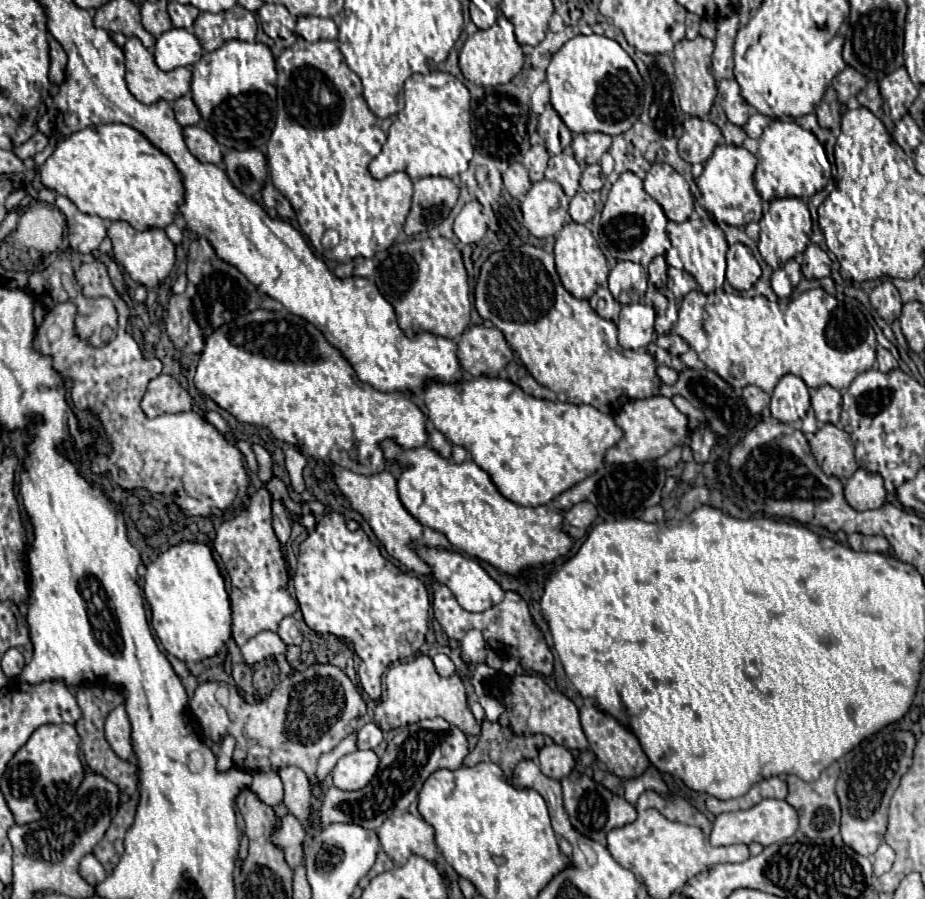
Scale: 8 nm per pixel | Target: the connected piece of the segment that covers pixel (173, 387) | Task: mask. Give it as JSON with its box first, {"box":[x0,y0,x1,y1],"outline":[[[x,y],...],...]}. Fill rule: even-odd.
{"box":[142,374,190,418],"outline":[[[168,374],[156,376],[142,398],[142,410],[148,418],[156,418],[166,412],[186,412],[190,408],[190,394]]]}

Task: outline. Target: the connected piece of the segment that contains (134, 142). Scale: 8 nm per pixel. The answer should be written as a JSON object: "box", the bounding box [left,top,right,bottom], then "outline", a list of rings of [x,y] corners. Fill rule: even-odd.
{"box":[40,124,184,230],"outline":[[[126,124],[88,126],[70,134],[68,138],[60,138],[52,156],[40,166],[40,180],[46,188],[70,198],[80,212],[100,216],[110,222],[124,220],[136,230],[166,228],[174,220],[174,214],[184,198],[182,178],[168,156],[154,148],[138,130]]]}

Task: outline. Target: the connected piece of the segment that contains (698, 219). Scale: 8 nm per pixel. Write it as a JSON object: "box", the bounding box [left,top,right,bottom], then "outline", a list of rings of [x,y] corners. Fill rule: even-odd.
{"box":[666,200,728,294],"outline":[[[694,200],[694,212],[688,216],[688,220],[686,222],[682,222],[682,224],[678,224],[678,222],[672,222],[672,220],[668,220],[667,224],[667,233],[670,238],[671,242],[671,249],[666,253],[666,262],[669,266],[675,267],[677,269],[686,270],[686,272],[690,272],[694,278],[696,278],[696,282],[698,282],[698,286],[700,286],[700,290],[704,292],[704,294],[710,294],[710,292],[714,291],[717,288],[723,286],[724,282],[726,281],[726,253],[728,251],[728,244],[726,244],[726,238],[724,238],[724,232],[722,232],[722,228],[716,224],[716,222],[712,219],[712,217],[708,214],[708,212],[703,208],[695,208],[695,200]]]}

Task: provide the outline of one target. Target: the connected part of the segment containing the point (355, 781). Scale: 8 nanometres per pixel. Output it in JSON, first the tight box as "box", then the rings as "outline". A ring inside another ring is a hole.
{"box":[332,750,378,790],"outline":[[[356,750],[338,760],[332,770],[334,786],[340,790],[364,788],[378,770],[378,756],[372,750]]]}

